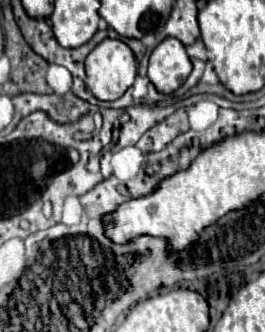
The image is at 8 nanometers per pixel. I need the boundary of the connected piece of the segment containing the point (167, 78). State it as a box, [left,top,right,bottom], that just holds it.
[149,39,193,93]

